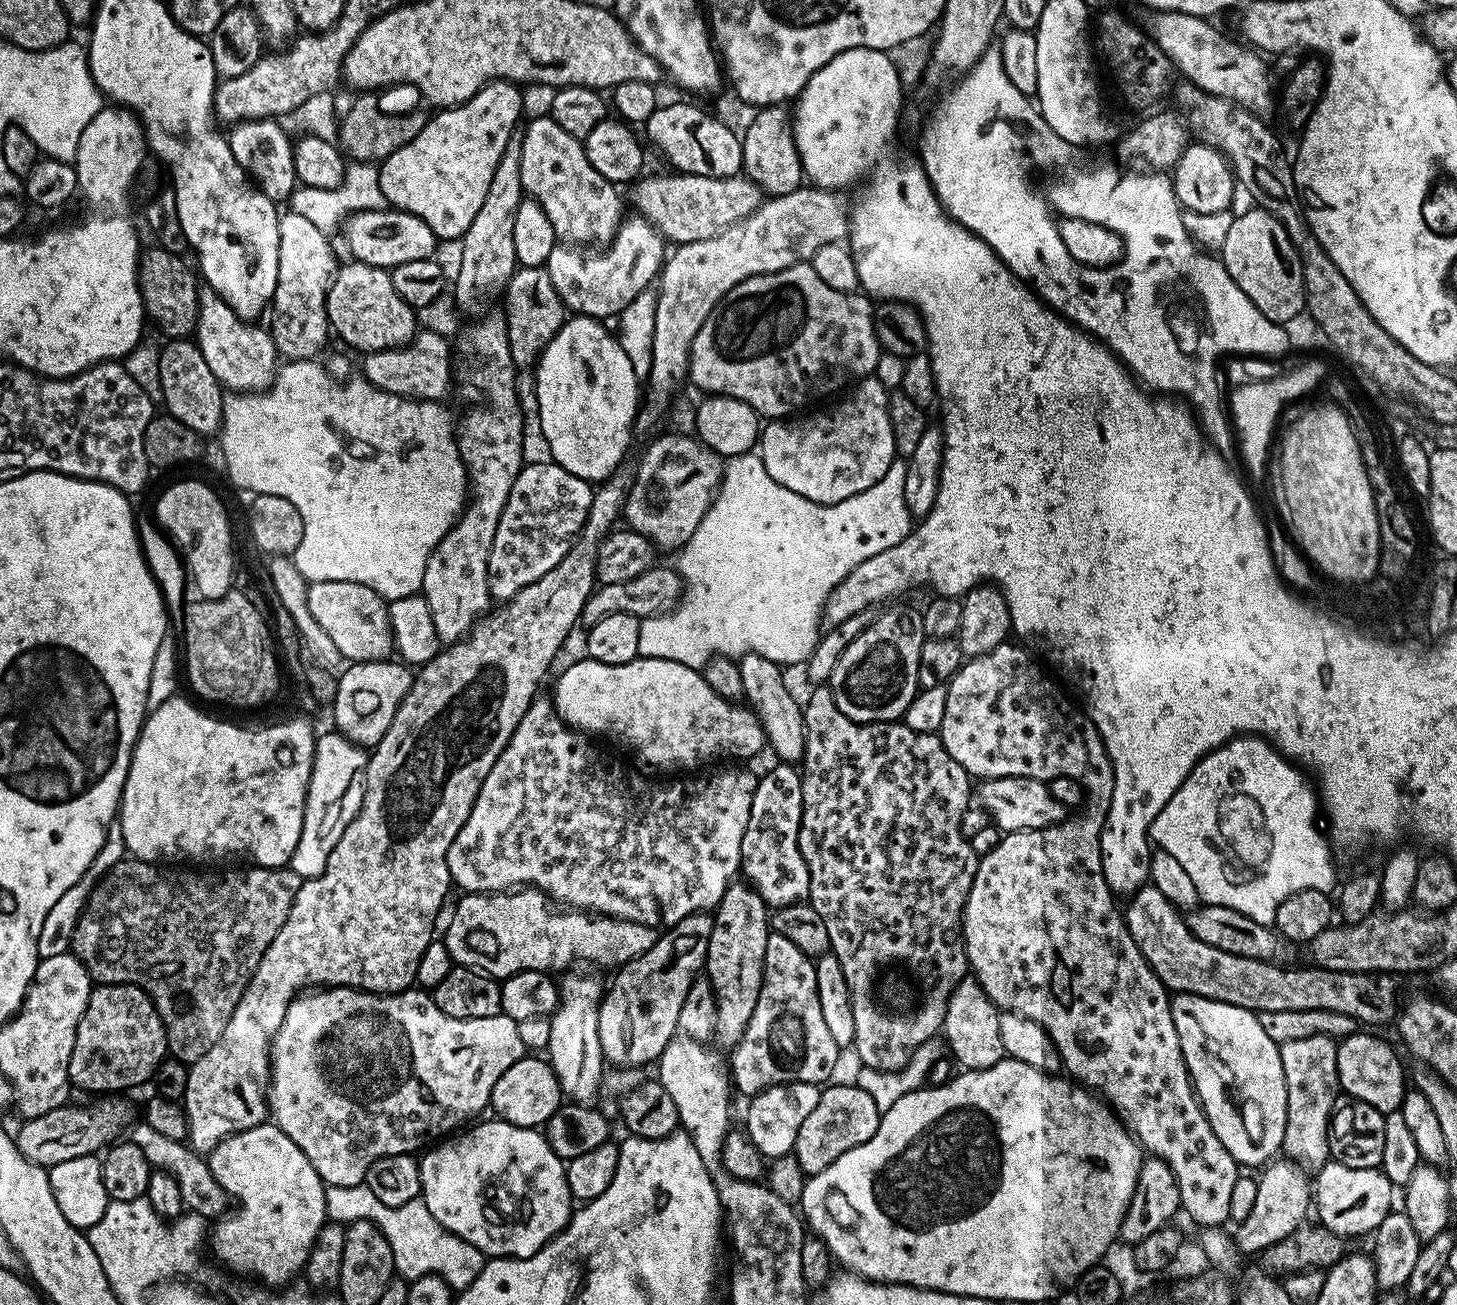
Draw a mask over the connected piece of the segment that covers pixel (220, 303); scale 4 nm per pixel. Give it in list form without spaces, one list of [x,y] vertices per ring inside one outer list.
[[[207,286],[198,287],[198,318],[194,342],[206,358],[214,378],[229,393],[263,392],[272,385],[278,367],[276,343],[267,327],[259,328],[259,323],[243,320],[220,295]]]

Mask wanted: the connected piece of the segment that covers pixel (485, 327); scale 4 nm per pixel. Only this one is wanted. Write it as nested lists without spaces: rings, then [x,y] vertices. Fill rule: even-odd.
[[[492,310],[487,314],[473,319],[472,324],[464,333],[460,336],[460,341],[455,341],[454,352],[458,359],[454,364],[454,376],[457,381],[460,380],[468,388],[473,388],[474,391],[480,395],[481,404],[476,404],[464,417],[459,417],[458,423],[455,425],[454,431],[456,433],[456,445],[460,451],[460,457],[462,462],[466,466],[468,471],[468,498],[464,505],[464,510],[460,514],[460,519],[457,520],[454,527],[438,542],[438,546],[430,554],[430,558],[426,562],[426,570],[424,571],[424,586],[422,589],[422,595],[424,601],[430,606],[430,618],[434,618],[434,630],[438,634],[441,645],[447,646],[449,644],[456,643],[457,640],[462,640],[467,637],[468,631],[473,628],[477,620],[489,611],[490,605],[493,603],[492,595],[488,593],[488,563],[490,562],[490,546],[494,546],[494,534],[498,531],[498,518],[502,518],[502,510],[506,506],[506,498],[510,498],[510,490],[514,486],[514,482],[518,478],[521,468],[526,463],[526,457],[524,457],[524,412],[520,409],[520,396],[516,393],[516,375],[518,375],[518,369],[515,364],[512,363],[512,355],[510,354],[510,346],[508,345],[508,331],[506,330],[506,322],[503,315],[499,311]]]

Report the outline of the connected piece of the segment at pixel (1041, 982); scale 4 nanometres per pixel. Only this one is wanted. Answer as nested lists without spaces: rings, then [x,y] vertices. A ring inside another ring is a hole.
[[[1005,642],[995,647],[989,654],[978,655],[967,659],[959,671],[952,676],[946,686],[946,709],[942,718],[942,726],[938,733],[947,753],[975,779],[992,779],[994,777],[1030,777],[1045,782],[1055,777],[1074,778],[1084,788],[1084,809],[1069,815],[1059,824],[1051,824],[1048,828],[1035,828],[1032,831],[1016,831],[1001,835],[998,846],[980,857],[980,865],[974,874],[974,882],[970,886],[970,894],[964,903],[964,919],[962,921],[962,939],[964,955],[971,975],[980,983],[982,990],[996,1003],[1001,1012],[1013,1012],[1022,1018],[1030,1018],[1030,1022],[1038,1022],[1050,1034],[1054,1046],[1060,1055],[1063,1071],[1073,1081],[1091,1090],[1103,1098],[1108,1107],[1120,1117],[1120,1123],[1136,1137],[1141,1148],[1149,1157],[1165,1160],[1176,1179],[1180,1206],[1183,1215],[1188,1215],[1201,1229],[1215,1228],[1223,1225],[1224,1219],[1230,1216],[1234,1208],[1238,1165],[1236,1159],[1218,1142],[1218,1134],[1210,1126],[1206,1114],[1200,1108],[1196,1092],[1192,1089],[1192,1079],[1182,1054],[1182,1046],[1178,1038],[1178,1030],[1174,1030],[1174,1018],[1170,1014],[1170,993],[1164,983],[1154,974],[1154,970],[1146,962],[1142,950],[1138,950],[1138,942],[1130,938],[1130,930],[1126,926],[1121,909],[1116,909],[1117,897],[1110,890],[1106,878],[1102,874],[1101,832],[1104,829],[1106,814],[1113,800],[1114,772],[1109,760],[1108,751],[1101,740],[1096,724],[1081,708],[1070,702],[1063,690],[1034,662],[1032,655],[1025,647]]]

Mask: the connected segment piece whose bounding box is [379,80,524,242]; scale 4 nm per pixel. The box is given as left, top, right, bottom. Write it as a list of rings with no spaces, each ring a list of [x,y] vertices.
[[[491,80],[485,88],[480,88],[478,94],[474,94],[474,98],[470,98],[466,103],[457,104],[455,108],[437,111],[435,113],[437,116],[433,115],[410,142],[407,142],[401,149],[395,150],[379,165],[382,194],[387,198],[389,205],[393,208],[399,208],[402,212],[409,212],[418,218],[422,218],[422,222],[426,222],[426,226],[430,226],[430,230],[434,230],[437,241],[459,241],[466,234],[466,230],[470,230],[470,222],[474,222],[474,218],[478,215],[478,210],[482,207],[482,202],[486,199],[486,194],[490,190],[490,181],[494,179],[494,170],[498,170],[498,162],[502,162],[502,154],[508,143],[514,138],[515,132],[512,131],[515,130],[516,123],[518,123],[517,128],[521,123],[520,111],[524,108],[524,96],[519,91],[523,92],[511,80]]]

